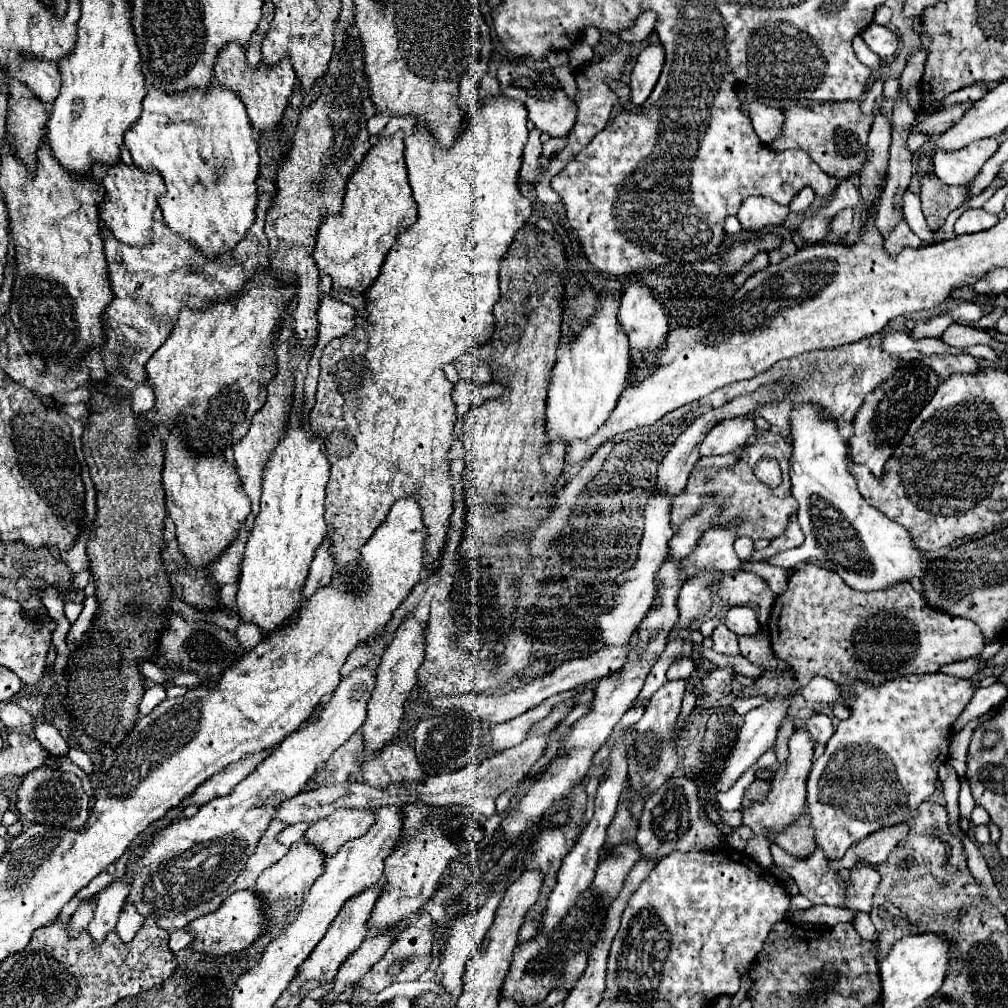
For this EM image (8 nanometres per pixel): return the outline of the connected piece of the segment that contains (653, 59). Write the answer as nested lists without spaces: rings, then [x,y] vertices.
[[[651,45],[639,53],[635,67],[631,71],[631,83],[629,83],[631,101],[637,107],[649,99],[649,95],[659,79],[661,67],[663,67],[663,55],[665,55],[665,51],[661,45],[657,45],[657,47]]]

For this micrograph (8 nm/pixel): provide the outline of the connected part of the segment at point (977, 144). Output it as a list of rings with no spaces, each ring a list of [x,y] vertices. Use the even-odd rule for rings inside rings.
[[[979,139],[969,143],[969,147],[963,147],[953,153],[937,155],[935,159],[935,175],[947,183],[947,185],[969,185],[981,171],[983,163],[999,149],[999,143],[995,139]]]

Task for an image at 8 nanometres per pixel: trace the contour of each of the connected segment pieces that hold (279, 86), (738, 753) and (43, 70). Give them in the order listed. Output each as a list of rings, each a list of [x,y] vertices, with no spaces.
[[[225,45],[219,51],[219,55],[215,57],[213,71],[215,71],[215,77],[221,85],[233,89],[241,97],[241,101],[247,107],[249,119],[253,121],[253,125],[263,135],[267,135],[279,123],[279,119],[285,111],[285,105],[287,105],[287,99],[289,99],[289,95],[293,93],[293,87],[295,87],[295,71],[293,71],[293,63],[289,59],[279,61],[275,65],[259,63],[255,69],[251,69],[249,63],[245,61],[245,47]]]
[[[775,695],[773,699],[765,701],[763,705],[751,709],[747,715],[745,715],[745,723],[739,731],[739,737],[737,737],[737,743],[729,755],[729,761],[725,765],[725,771],[721,771],[721,775],[717,777],[717,789],[719,791],[727,791],[773,743],[775,743],[775,737],[777,737],[777,729],[781,725],[781,721],[785,719],[785,713],[787,713],[787,707],[791,703],[791,697],[785,697],[781,699],[779,695]]]
[[[17,55],[7,65],[7,75],[25,83],[41,101],[53,103],[61,87],[57,65],[49,59],[31,59],[31,55]]]

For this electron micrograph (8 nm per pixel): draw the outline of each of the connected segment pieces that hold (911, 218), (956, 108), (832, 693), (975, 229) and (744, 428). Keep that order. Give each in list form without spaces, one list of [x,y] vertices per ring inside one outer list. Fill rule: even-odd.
[[[905,191],[905,197],[903,197],[903,213],[905,213],[905,219],[911,227],[911,231],[923,241],[923,243],[933,243],[933,231],[929,229],[929,225],[925,223],[925,217],[923,211],[921,211],[921,201],[919,197],[913,193],[913,191]]]
[[[957,103],[957,105],[951,105],[943,111],[935,111],[931,115],[927,115],[925,119],[921,121],[915,121],[909,131],[911,133],[925,133],[925,135],[941,135],[943,131],[949,129],[949,125],[953,125],[957,119],[961,119],[961,115],[971,107],[971,103]]]
[[[813,677],[801,689],[801,697],[811,703],[841,703],[841,705],[845,705],[839,685],[835,685],[833,681],[825,679],[825,677]]]
[[[967,209],[955,223],[955,235],[967,235],[967,233],[979,233],[991,229],[999,221],[997,215],[987,213],[983,209]]]
[[[735,417],[735,419],[725,419],[717,423],[701,441],[699,453],[701,455],[725,455],[731,453],[733,447],[739,447],[753,435],[755,423],[753,419],[747,417]]]

